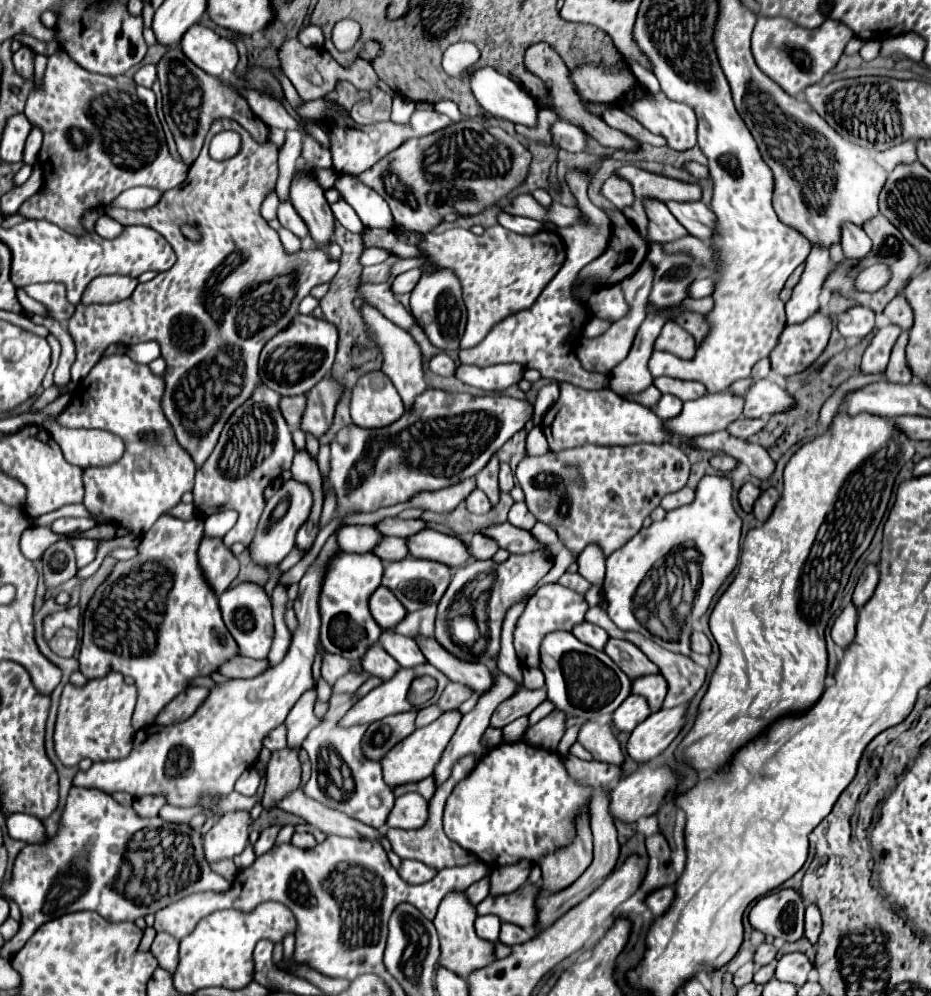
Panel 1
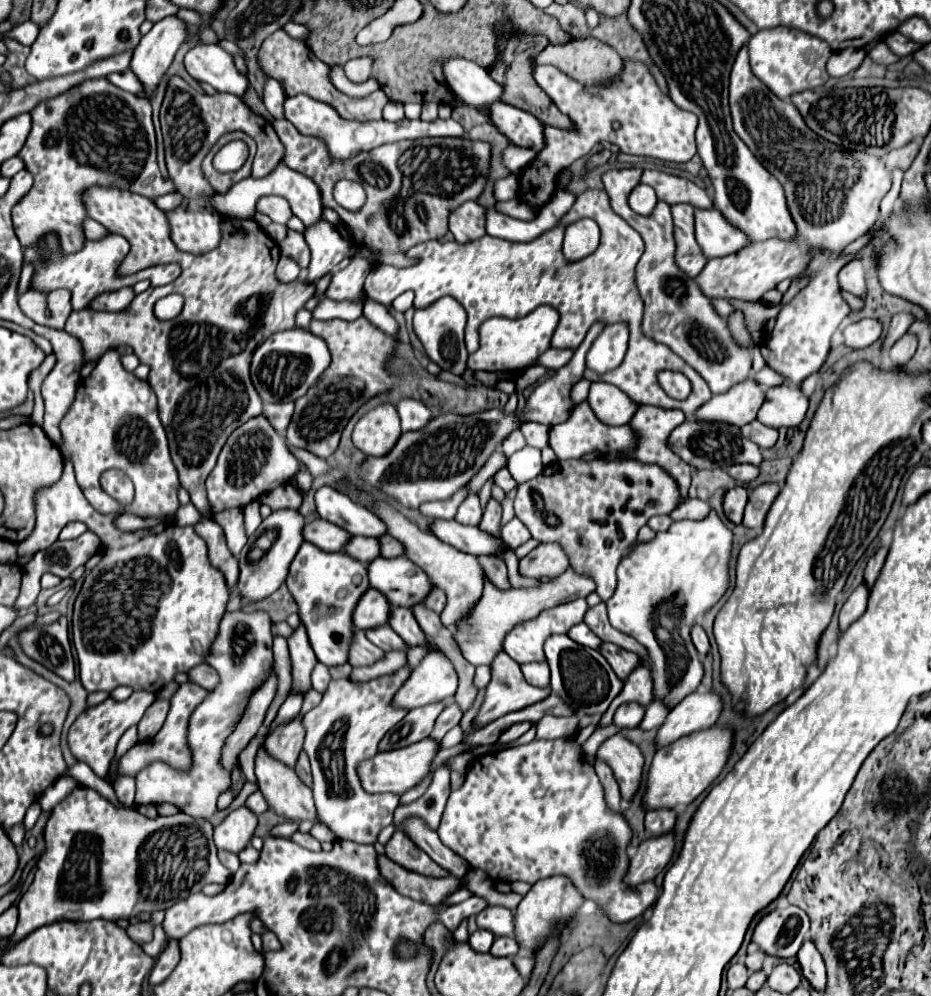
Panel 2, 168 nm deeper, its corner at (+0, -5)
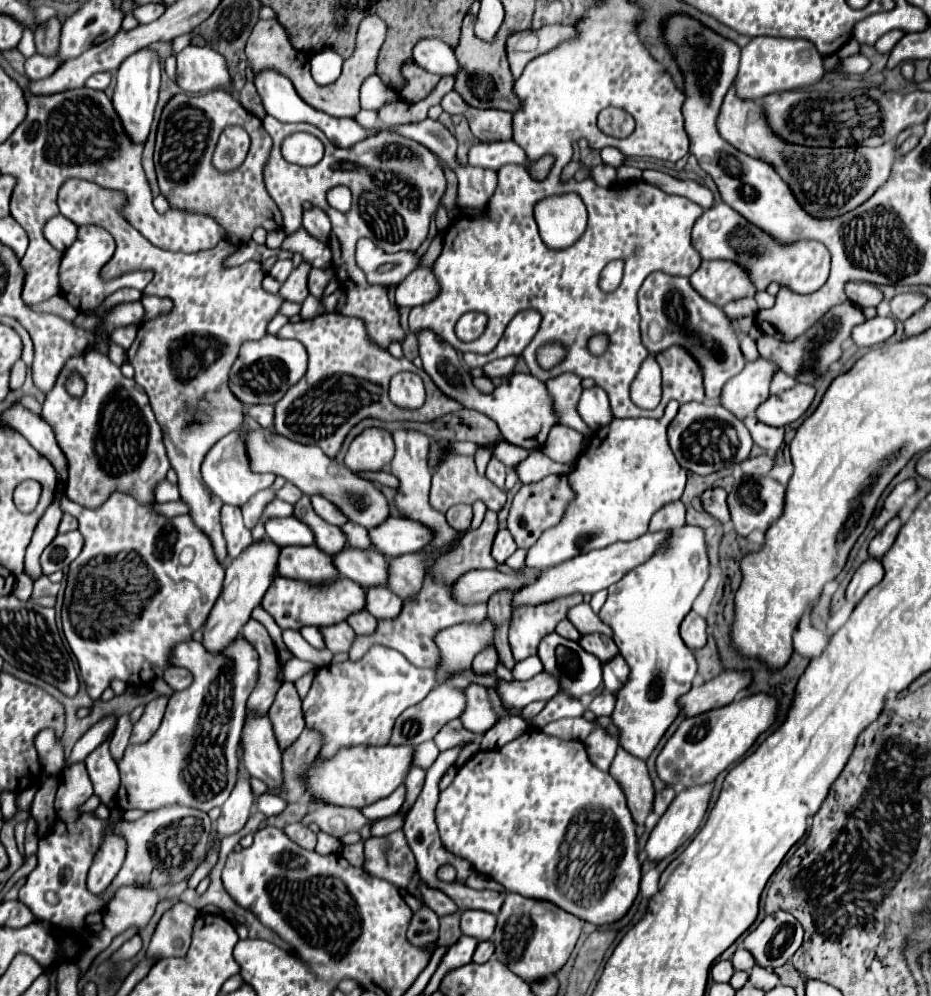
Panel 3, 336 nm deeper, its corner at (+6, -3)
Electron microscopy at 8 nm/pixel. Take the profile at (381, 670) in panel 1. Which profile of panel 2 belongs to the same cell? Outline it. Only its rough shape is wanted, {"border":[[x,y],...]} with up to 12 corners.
{"border":[[353,629],[349,663],[371,665],[383,657],[365,631]]}

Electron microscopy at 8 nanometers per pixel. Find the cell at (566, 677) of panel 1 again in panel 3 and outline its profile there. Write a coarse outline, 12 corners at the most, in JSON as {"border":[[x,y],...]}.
{"border":[[557,633],[539,657],[563,693],[581,699],[603,679],[603,663]]}

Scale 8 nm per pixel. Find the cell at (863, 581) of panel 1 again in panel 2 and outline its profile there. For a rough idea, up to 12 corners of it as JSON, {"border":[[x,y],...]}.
{"border":[[887,547],[877,549],[865,569],[867,585],[873,585],[885,563]]}

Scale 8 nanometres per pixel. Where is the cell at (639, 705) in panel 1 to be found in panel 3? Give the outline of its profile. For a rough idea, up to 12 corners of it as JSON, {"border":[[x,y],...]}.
{"border":[[603,691],[593,699],[591,711],[597,717],[611,717],[615,695]]}

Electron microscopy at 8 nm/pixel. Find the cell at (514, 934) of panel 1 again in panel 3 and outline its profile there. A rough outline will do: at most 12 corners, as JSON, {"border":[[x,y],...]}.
{"border":[[481,941],[473,955],[475,963],[491,959],[495,947],[491,941]]}

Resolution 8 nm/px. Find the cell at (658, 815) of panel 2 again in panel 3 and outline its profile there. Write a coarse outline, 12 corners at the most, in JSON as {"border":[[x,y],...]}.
{"border":[[671,787],[655,795],[653,813],[661,817],[671,805],[675,791]]}

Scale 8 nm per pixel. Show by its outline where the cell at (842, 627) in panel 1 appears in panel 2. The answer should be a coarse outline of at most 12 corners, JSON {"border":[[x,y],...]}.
{"border":[[861,583],[839,611],[845,631],[857,621],[869,599],[869,587]]}

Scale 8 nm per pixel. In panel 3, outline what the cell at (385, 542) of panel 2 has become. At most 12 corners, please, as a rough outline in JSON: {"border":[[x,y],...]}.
{"border":[[345,523],[351,547],[373,549],[369,531],[357,523]]}

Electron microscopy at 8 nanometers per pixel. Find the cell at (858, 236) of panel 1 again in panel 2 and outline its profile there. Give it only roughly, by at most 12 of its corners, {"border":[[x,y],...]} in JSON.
{"border":[[851,261],[839,271],[839,285],[855,297],[865,297],[863,261]]}

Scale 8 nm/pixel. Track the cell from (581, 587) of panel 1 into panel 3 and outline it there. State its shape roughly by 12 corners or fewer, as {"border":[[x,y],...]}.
{"border":[[487,511],[453,551],[429,569],[431,579],[453,583],[469,569],[497,569],[491,555],[497,513]]}

